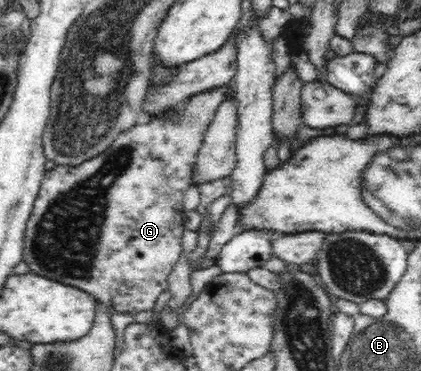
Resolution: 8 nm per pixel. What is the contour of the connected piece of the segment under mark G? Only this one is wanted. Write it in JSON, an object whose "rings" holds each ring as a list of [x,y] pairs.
{"rings":[[[223,85],[219,89],[211,89],[209,92],[197,93],[191,97],[184,106],[175,109],[173,114],[167,115],[165,118],[154,118],[154,120],[144,119],[128,131],[122,132],[101,154],[93,157],[91,160],[79,163],[78,165],[57,165],[55,169],[46,171],[41,181],[40,191],[35,199],[31,216],[26,224],[24,236],[23,261],[31,266],[31,272],[69,284],[69,286],[77,286],[85,292],[89,292],[101,306],[112,306],[113,311],[122,314],[129,313],[135,316],[139,312],[151,311],[156,306],[157,298],[168,288],[168,276],[173,270],[175,263],[181,255],[181,238],[186,231],[185,225],[182,223],[182,202],[184,192],[192,184],[189,180],[189,174],[195,164],[195,158],[202,142],[205,132],[212,122],[213,115],[219,110],[220,103],[225,98],[233,94],[233,87]]]}

